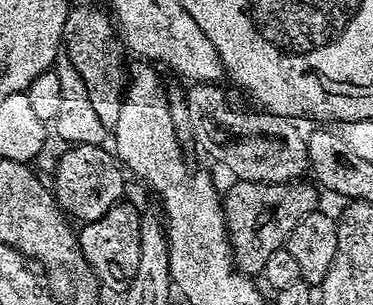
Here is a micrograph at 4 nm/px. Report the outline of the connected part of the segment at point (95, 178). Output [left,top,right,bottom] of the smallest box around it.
[54,145,126,223]

